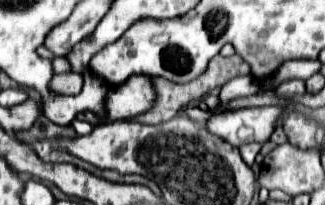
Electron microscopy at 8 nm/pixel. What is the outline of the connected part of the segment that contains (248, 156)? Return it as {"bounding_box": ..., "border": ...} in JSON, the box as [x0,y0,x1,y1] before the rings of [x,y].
{"bounding_box":[240,142,262,166],"border":[[[254,142],[254,144],[242,144],[242,146],[240,146],[242,160],[244,160],[248,166],[252,166],[252,164],[254,164],[256,154],[260,152],[260,148],[262,148],[262,144],[258,144],[258,142]]]}

